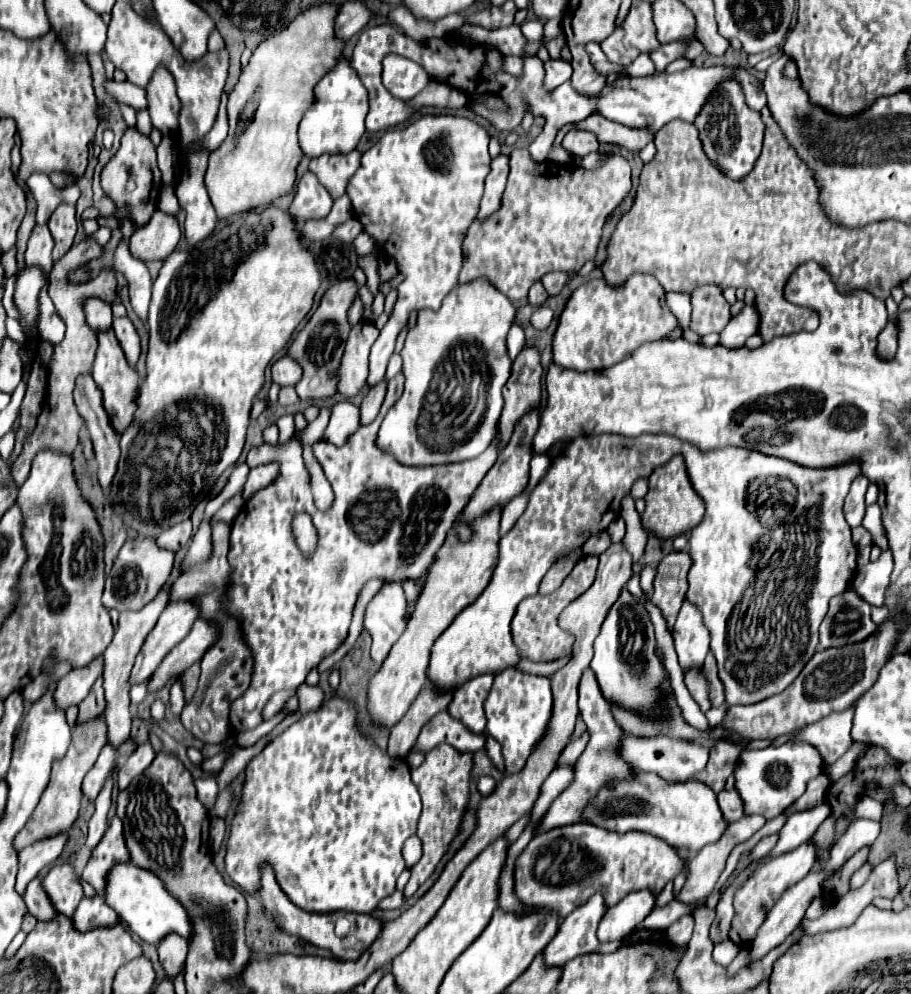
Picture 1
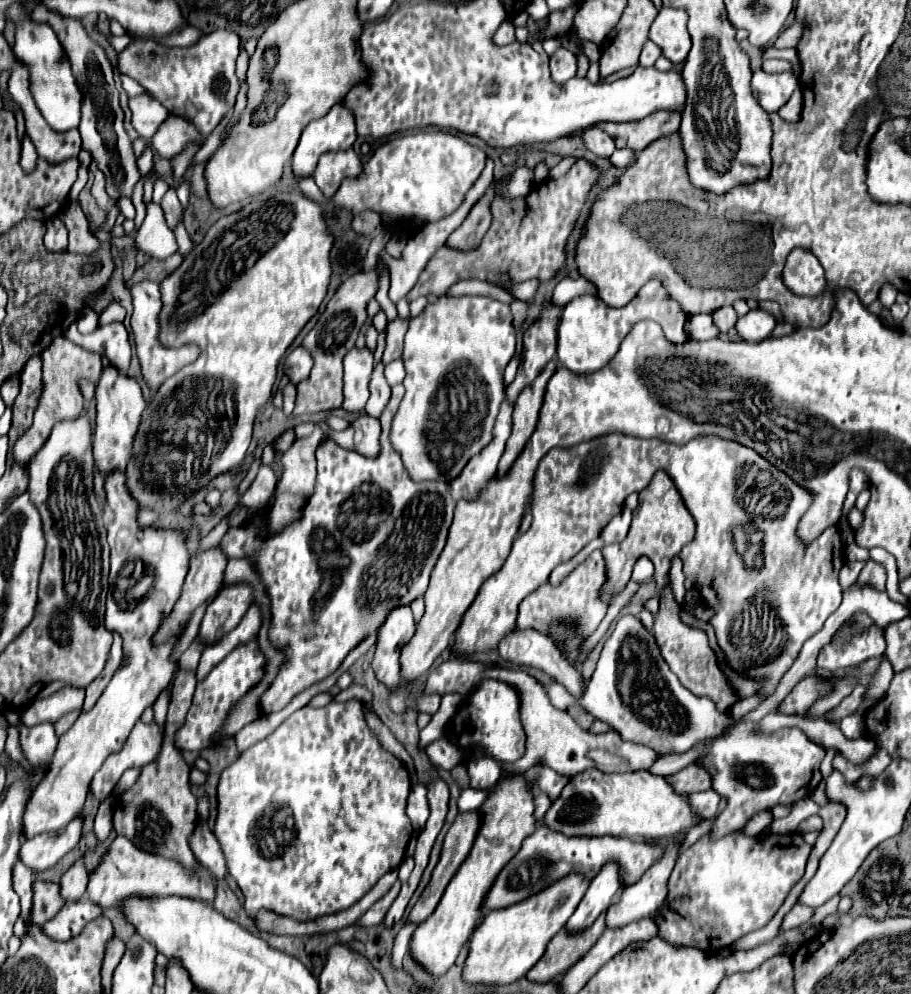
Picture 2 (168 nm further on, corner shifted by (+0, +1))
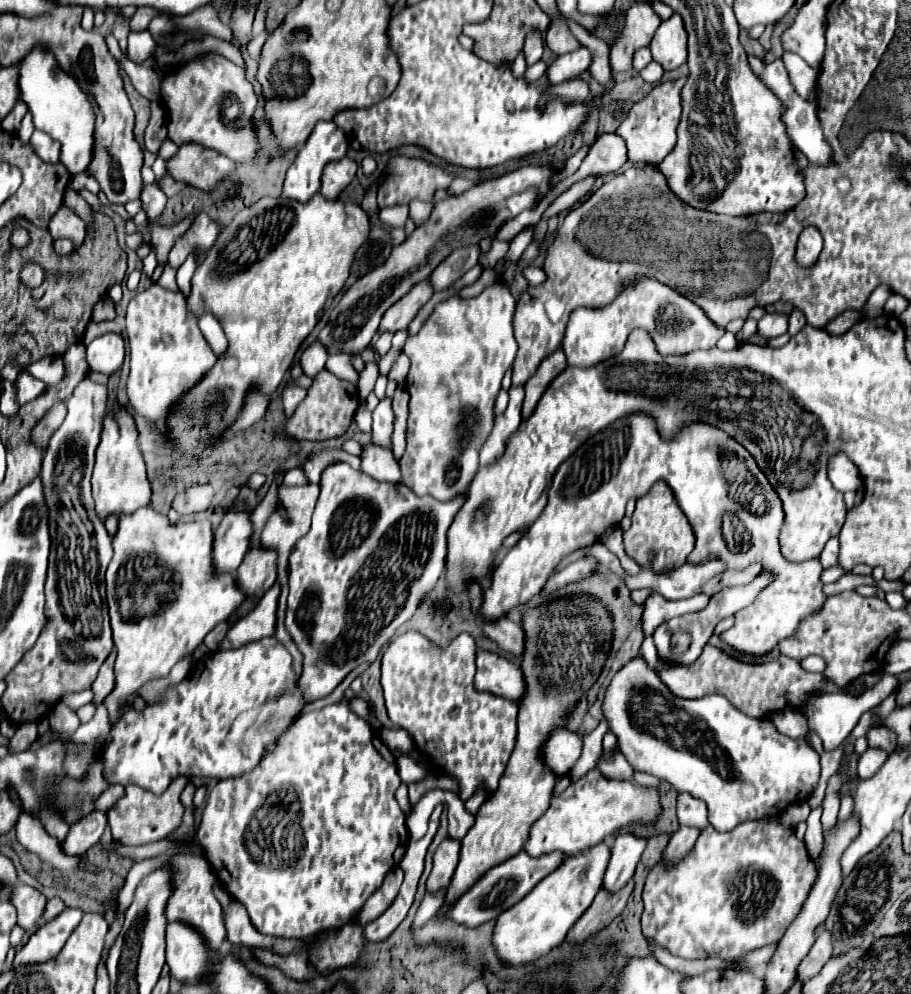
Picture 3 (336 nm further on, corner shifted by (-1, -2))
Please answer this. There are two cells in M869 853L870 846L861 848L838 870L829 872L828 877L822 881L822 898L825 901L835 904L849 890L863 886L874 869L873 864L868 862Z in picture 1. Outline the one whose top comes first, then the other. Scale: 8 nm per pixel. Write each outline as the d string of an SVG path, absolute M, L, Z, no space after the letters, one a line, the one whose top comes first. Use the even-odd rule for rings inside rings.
M870 846L861 848L852 857L849 857L848 861L843 866L840 866L838 870L829 872L828 877L825 877L825 880L822 881L822 898L825 901L829 901L831 905L835 904L836 901L840 901L840 897L849 892L851 876L865 862L868 862L869 853Z
M865 862L859 870L855 871L855 874L851 876L850 882L850 890L853 890L858 887L862 887L867 878L869 878L869 874L871 874L871 870L874 869L872 863Z

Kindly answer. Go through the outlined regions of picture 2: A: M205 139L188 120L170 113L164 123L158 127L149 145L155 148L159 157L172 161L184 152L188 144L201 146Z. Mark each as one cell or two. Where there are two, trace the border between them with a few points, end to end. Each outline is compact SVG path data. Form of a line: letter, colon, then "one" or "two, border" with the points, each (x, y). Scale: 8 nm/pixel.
A: one

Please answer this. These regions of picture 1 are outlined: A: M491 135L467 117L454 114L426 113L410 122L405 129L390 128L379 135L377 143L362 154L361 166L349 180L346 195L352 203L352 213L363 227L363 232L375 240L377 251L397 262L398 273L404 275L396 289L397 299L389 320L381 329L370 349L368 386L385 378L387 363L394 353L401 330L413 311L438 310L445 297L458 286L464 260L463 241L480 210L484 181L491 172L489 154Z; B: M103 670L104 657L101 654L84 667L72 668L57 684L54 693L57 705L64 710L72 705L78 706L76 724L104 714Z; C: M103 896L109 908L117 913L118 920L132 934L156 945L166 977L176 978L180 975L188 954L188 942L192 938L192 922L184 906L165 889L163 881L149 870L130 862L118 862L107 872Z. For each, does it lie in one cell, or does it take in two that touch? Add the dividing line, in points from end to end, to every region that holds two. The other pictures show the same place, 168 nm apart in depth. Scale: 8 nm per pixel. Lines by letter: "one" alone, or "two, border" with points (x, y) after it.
A: one
B: two, border (101, 677), (99, 676), (90, 686), (88, 693), (78, 703), (78, 706)
C: two, border (188, 941), (176, 932), (171, 931), (156, 945)

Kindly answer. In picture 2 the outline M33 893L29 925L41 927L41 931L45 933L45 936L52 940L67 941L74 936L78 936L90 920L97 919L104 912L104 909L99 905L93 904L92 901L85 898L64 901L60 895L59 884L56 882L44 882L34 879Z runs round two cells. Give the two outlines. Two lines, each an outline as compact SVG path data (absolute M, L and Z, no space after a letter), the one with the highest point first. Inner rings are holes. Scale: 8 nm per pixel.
M34 879L33 893L29 925L42 927L61 911L66 901L61 897L59 884L56 882Z
M81 898L81 900L66 901L57 912L55 917L46 924L43 924L41 931L49 939L57 941L67 941L78 936L83 927L90 920L97 919L104 912L99 905L93 904L92 901Z

